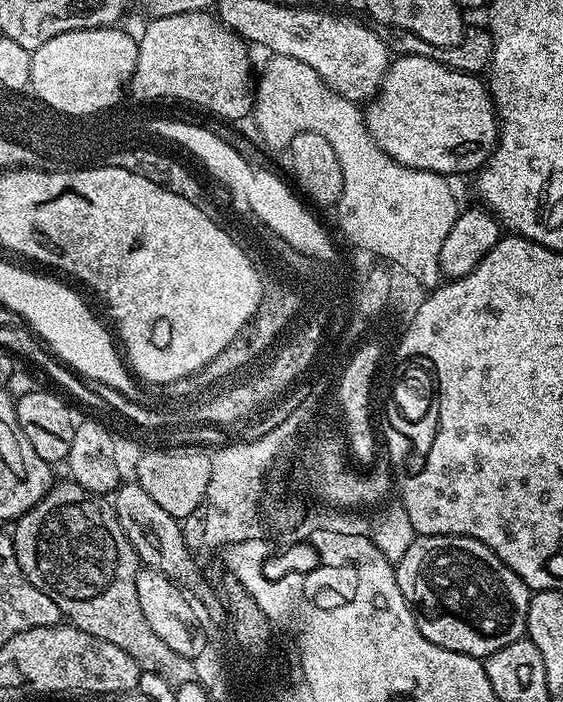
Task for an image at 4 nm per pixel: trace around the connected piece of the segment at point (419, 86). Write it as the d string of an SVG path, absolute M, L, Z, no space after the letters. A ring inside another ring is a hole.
M397 55L388 65L380 91L367 105L364 120L376 145L394 162L449 178L455 172L483 168L500 137L487 83L480 76L442 66L430 56Z

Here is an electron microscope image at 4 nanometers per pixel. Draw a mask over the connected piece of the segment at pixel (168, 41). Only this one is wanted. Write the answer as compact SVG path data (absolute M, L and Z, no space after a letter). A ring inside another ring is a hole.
M207 11L157 16L149 21L144 33L138 36L138 62L130 81L132 96L136 95L140 100L185 100L188 104L197 104L213 112L213 117L225 122L240 122L236 120L253 111L254 72L252 76L252 64L248 61L250 48L236 33Z

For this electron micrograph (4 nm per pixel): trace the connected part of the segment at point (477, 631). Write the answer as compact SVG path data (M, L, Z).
M416 536L394 567L398 590L402 590L402 598L406 598L418 630L430 642L451 652L483 658L502 650L502 646L510 646L510 642L525 639L530 590L482 542L469 536Z

